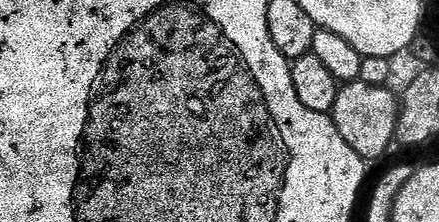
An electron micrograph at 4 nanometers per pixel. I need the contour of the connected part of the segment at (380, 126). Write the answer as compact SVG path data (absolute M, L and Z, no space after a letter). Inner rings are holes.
M363 81L344 84L337 95L337 103L331 108L330 116L335 122L337 131L353 151L362 157L364 162L372 163L383 157L396 140L395 128L399 122L399 101L387 87L373 87Z

